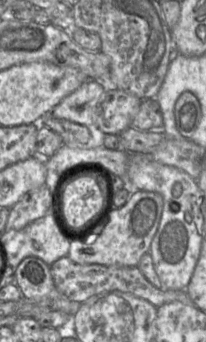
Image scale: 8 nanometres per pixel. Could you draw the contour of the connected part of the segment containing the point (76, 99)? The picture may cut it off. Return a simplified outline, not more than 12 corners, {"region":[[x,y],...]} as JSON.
{"region":[[87,80],[49,115],[96,134],[96,108],[106,84]]}

